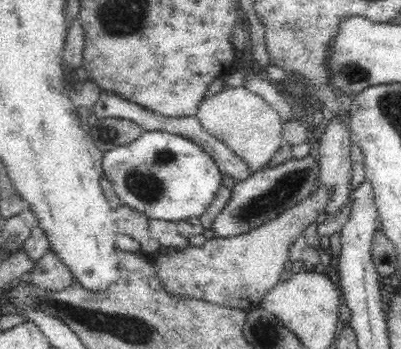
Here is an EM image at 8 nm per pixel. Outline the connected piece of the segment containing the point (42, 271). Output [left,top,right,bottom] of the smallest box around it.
[31,251,73,292]

